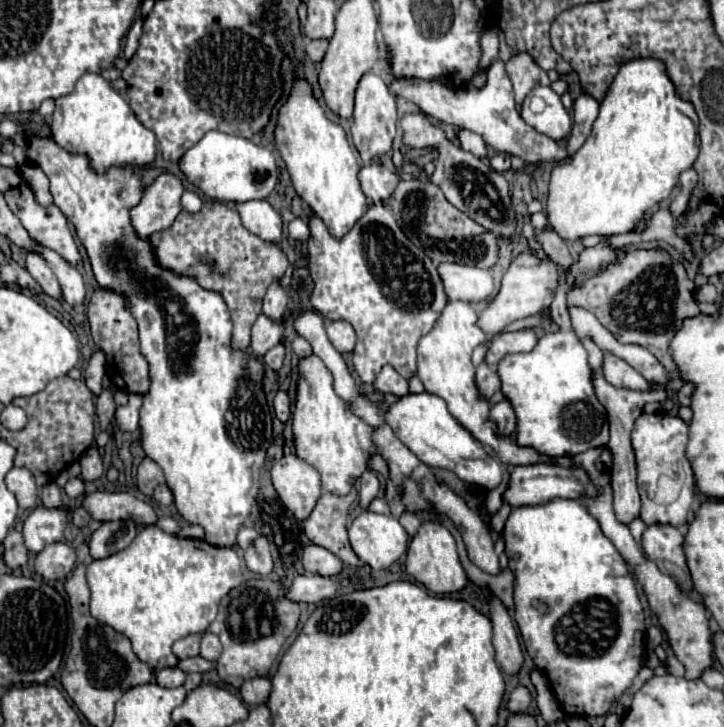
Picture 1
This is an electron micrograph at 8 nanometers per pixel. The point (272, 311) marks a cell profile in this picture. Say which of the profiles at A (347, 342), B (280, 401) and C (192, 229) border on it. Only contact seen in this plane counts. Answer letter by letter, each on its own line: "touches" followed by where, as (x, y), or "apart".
A: apart
B: apart
C: touches (265, 294)

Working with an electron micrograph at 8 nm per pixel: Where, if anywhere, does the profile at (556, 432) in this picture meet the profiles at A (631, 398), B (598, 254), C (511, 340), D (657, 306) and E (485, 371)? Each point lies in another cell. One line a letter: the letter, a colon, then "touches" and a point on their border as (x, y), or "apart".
A: touches (603, 407)
B: touches (566, 283)
C: touches (521, 352)
D: touches (566, 298)
E: touches (499, 377)

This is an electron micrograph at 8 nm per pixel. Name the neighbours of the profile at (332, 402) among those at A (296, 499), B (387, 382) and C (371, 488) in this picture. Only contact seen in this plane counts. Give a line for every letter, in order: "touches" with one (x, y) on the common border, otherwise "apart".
A: touches (313, 467)
B: apart
C: touches (360, 475)

